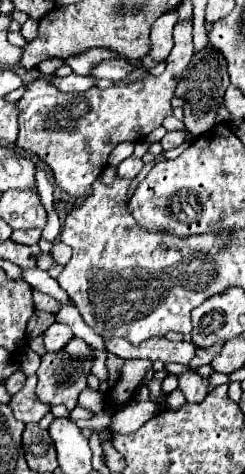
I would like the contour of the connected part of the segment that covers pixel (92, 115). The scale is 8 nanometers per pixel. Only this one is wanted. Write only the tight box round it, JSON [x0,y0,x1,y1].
[16,20,194,196]

